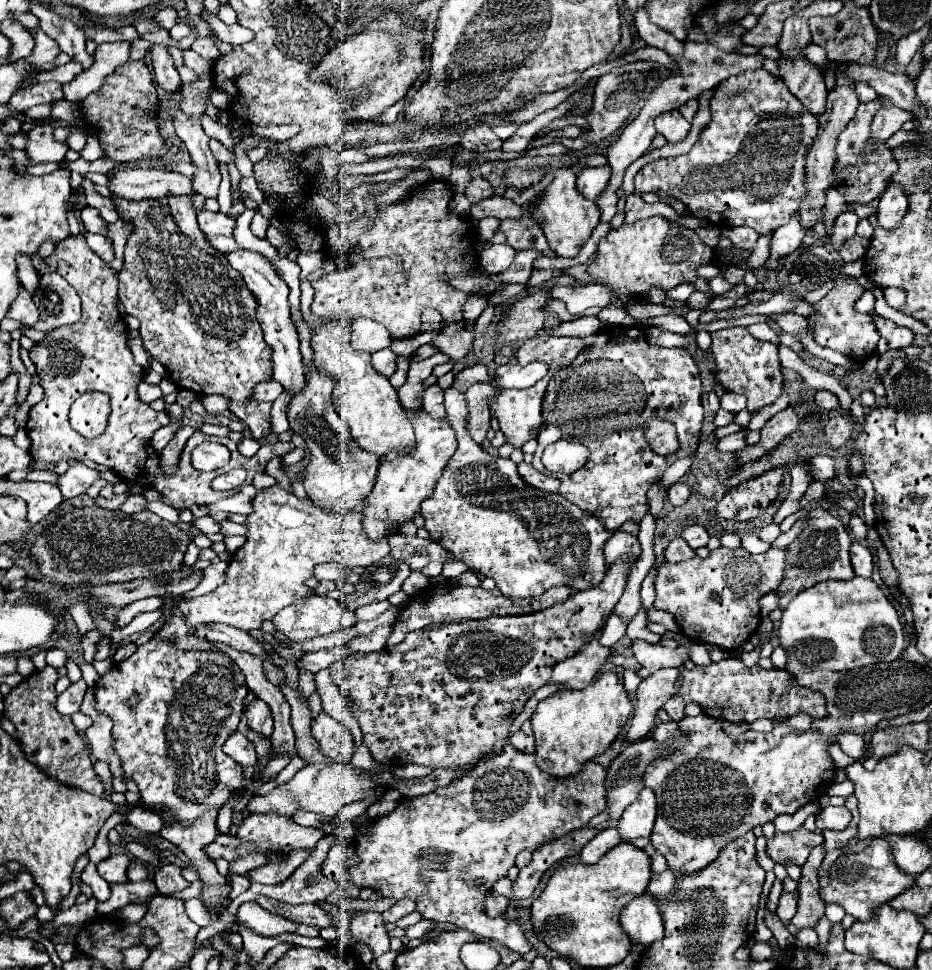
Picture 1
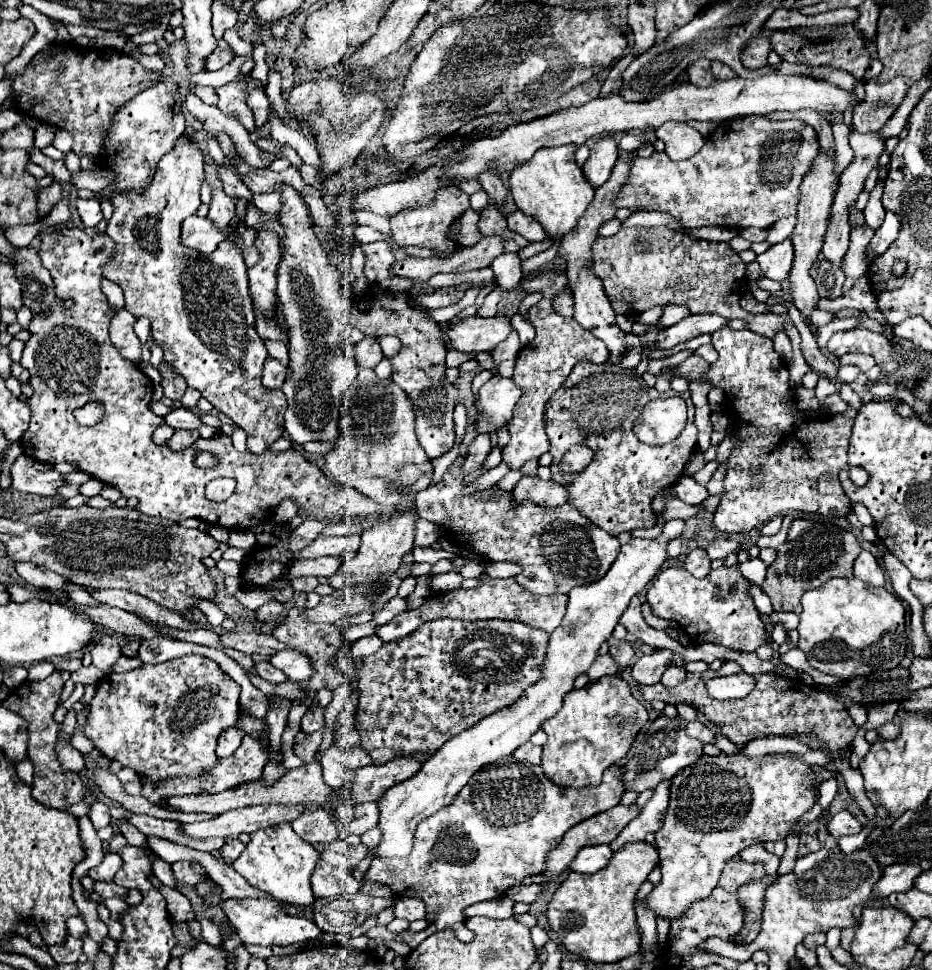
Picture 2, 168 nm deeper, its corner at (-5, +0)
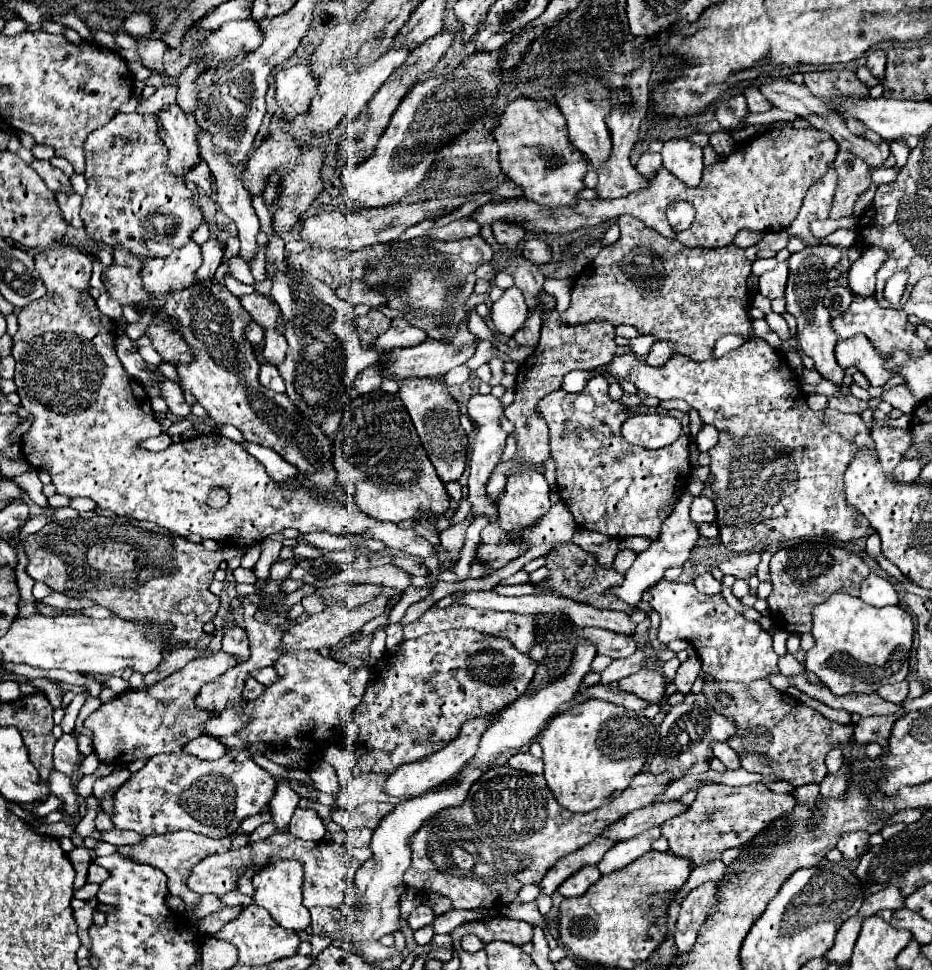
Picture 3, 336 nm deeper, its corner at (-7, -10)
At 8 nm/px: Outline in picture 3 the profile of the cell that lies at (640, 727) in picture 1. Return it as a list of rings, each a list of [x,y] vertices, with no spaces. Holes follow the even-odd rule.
[[[690,656],[686,662],[680,664],[680,668],[676,672],[676,678],[674,678],[676,690],[682,694],[688,694],[694,680],[698,678],[698,674],[700,674],[700,660],[696,656]]]

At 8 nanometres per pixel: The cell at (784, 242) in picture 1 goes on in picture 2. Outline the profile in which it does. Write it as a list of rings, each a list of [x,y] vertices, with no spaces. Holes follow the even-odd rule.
[[[790,240],[778,242],[778,244],[770,246],[764,254],[760,254],[756,260],[766,278],[780,282],[780,280],[788,278],[788,272],[792,268],[792,260],[794,260],[792,242]]]

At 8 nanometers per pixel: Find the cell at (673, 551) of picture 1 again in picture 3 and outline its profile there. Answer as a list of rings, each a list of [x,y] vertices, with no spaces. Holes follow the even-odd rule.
[[[704,572],[704,574],[700,574],[696,580],[694,580],[694,586],[700,590],[700,592],[704,592],[704,594],[718,594],[720,592],[720,582],[718,580],[714,580],[714,576],[710,574],[710,572]]]

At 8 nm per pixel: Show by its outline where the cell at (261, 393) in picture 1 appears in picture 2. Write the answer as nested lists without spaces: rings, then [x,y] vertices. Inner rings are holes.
[[[266,358],[264,372],[262,372],[262,384],[266,388],[280,388],[284,378],[286,378],[286,368],[278,360]]]

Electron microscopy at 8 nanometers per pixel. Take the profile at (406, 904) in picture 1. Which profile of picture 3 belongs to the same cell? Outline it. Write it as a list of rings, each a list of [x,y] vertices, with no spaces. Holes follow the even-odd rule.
[[[420,904],[420,906],[416,906],[416,908],[410,912],[410,916],[408,916],[408,926],[410,926],[412,930],[418,930],[418,928],[424,928],[424,926],[432,924],[432,920],[434,920],[432,908],[426,906],[426,904]]]

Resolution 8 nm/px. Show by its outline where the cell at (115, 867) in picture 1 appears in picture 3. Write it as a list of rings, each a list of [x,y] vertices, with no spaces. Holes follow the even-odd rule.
[[[90,862],[90,868],[88,868],[88,880],[86,880],[86,882],[102,884],[108,876],[110,876],[110,874],[108,874],[108,870],[106,870],[106,868],[102,868],[102,866],[98,866],[98,864]]]

